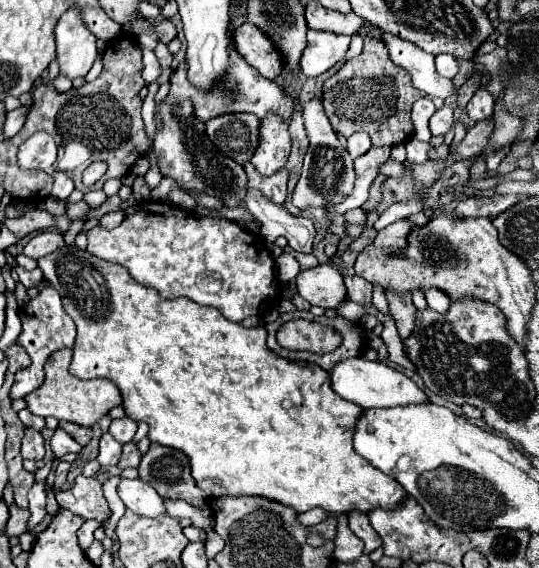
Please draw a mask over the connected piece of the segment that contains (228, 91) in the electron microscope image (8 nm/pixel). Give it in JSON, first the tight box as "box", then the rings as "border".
{"box":[169,27,297,123],"border":[[[229,27],[229,69],[221,75],[221,79],[217,79],[213,83],[211,89],[207,89],[207,91],[195,89],[187,79],[187,69],[185,69],[187,63],[183,61],[183,63],[179,63],[177,69],[173,69],[173,73],[169,77],[169,83],[171,83],[169,95],[177,97],[177,99],[191,99],[193,101],[193,113],[203,123],[213,119],[213,117],[225,115],[225,113],[253,113],[259,119],[267,117],[269,113],[277,113],[283,121],[289,123],[291,115],[295,111],[297,99],[291,93],[283,91],[275,81],[269,81],[269,79],[261,77],[253,67],[249,67],[247,61],[237,53],[231,35],[233,35],[233,29]]]}

